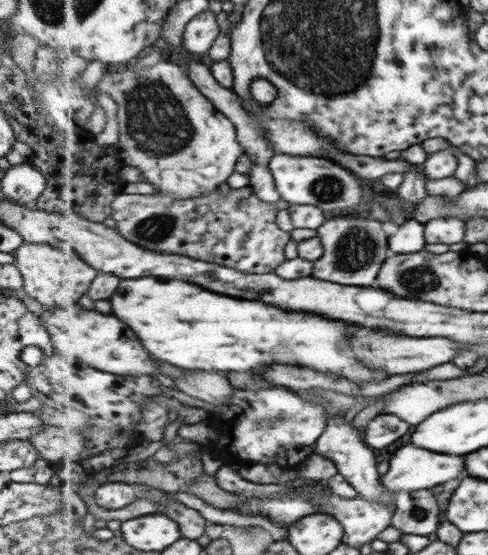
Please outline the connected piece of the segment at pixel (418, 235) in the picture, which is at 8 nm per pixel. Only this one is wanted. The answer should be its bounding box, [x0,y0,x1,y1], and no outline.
[389,221,427,254]

